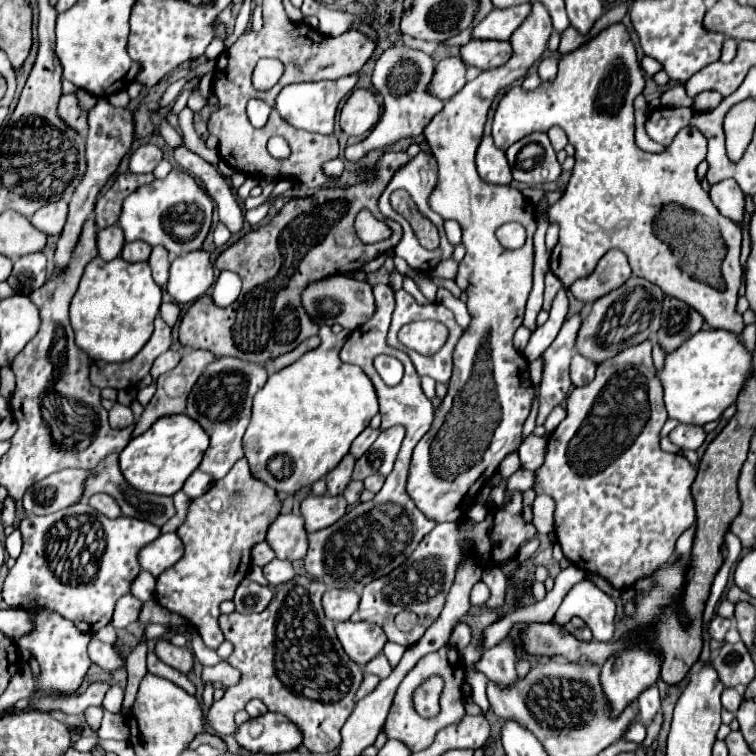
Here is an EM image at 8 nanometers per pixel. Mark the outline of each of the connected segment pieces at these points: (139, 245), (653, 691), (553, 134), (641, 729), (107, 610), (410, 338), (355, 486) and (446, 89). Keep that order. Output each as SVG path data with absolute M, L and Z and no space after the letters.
M127 242L123 246L121 258L127 262L143 262L149 258L149 252L151 252L151 246L147 242Z
M651 686L639 696L639 716L647 724L653 720L657 712L659 712L659 690L657 686Z
M553 126L547 134L549 134L549 140L551 140L551 144L553 144L553 148L555 148L557 152L567 146L567 136L565 136L565 132L563 132L559 126Z
M633 720L627 734L623 734L623 740L631 740L631 742L637 742L637 744L643 742L645 740L645 726L639 720Z
M77 502L71 508L47 516L27 514L21 520L21 534L23 534L23 552L5 578L3 600L13 608L35 608L35 604L51 608L59 612L63 618L75 622L75 626L81 632L95 634L97 630L111 622L117 600L131 592L131 584L141 572L137 554L143 546L151 544L161 534L161 530L153 524L135 518L119 516L111 520L101 512L95 512L95 508L91 508L87 502Z
M425 320L403 326L399 330L399 340L415 352L423 352L423 356L431 356L431 352L437 352L443 346L443 342L446 342L448 333L445 325Z
M351 480L351 482L347 484L343 496L345 496L345 500L347 500L349 504L357 504L361 492L363 492L363 482L355 482L355 480Z
M459 56L445 58L435 68L435 76L429 86L429 92L441 100L447 100L465 86L467 82L465 76L467 76L467 64L463 64Z

